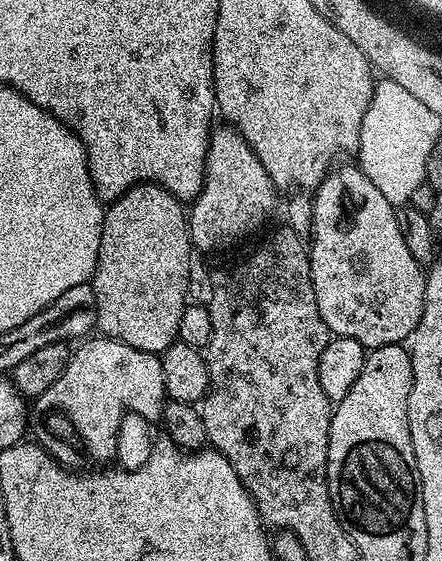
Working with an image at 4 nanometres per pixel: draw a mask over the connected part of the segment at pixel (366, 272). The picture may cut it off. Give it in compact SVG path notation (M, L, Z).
M354 163L332 167L319 187L314 189L313 226L309 233L311 281L317 298L317 310L328 333L353 338L370 350L410 341L423 313L425 268L409 254L397 208Z

